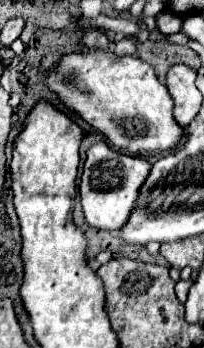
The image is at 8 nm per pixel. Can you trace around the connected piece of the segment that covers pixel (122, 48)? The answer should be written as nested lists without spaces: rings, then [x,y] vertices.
[[[128,37],[117,42],[114,50],[114,53],[117,56],[133,55],[135,52],[136,46],[134,42]]]

